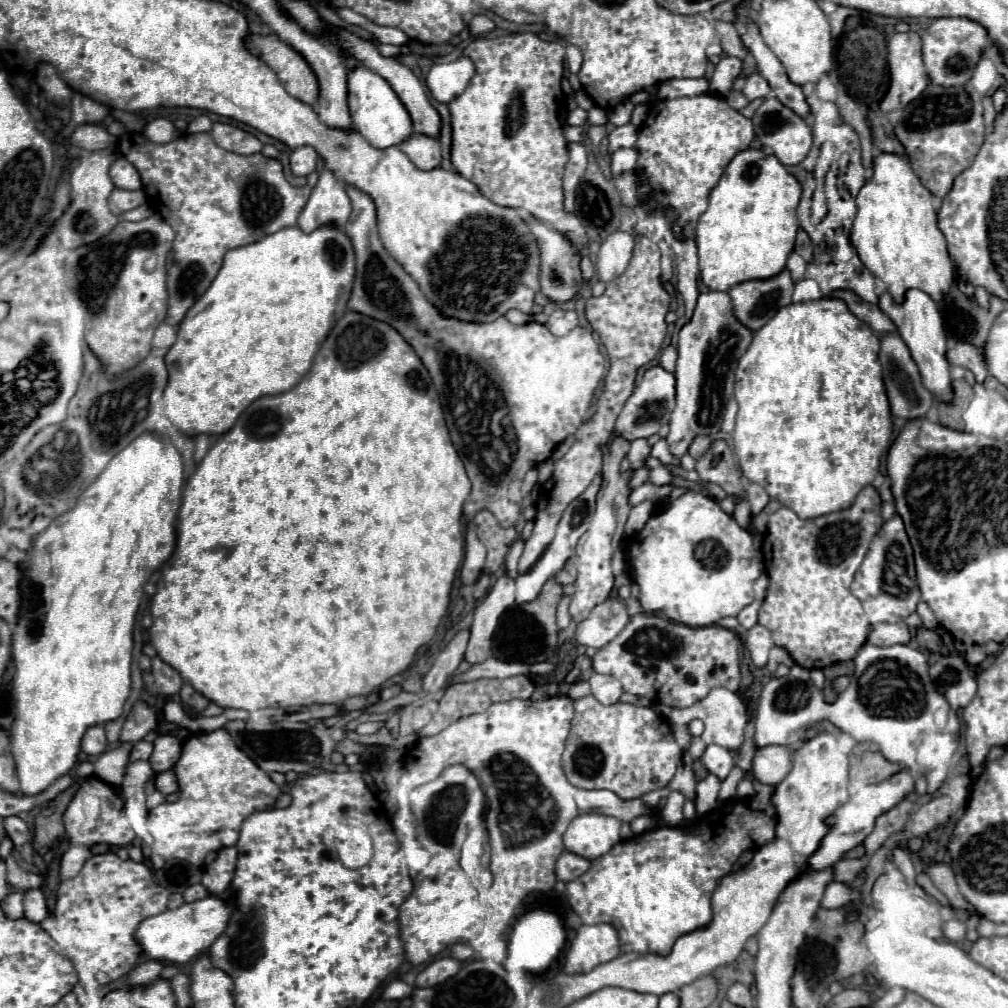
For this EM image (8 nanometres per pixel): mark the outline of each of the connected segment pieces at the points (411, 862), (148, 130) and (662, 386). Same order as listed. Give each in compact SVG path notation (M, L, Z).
M420 846L408 848L408 850L404 850L404 852L406 852L406 862L408 862L408 866L410 866L412 876L416 876L416 874L430 862L430 858L432 858L432 854L430 854L428 850L420 848Z
M156 118L142 128L142 134L152 142L172 142L180 136L176 126L166 118Z
M652 366L644 372L642 380L636 384L632 396L628 398L624 410L620 412L616 420L614 434L626 438L626 440L636 440L636 438L648 438L650 434L656 434L664 424L668 424L670 414L674 410L674 400L676 400L676 380L674 374L664 370L662 366Z

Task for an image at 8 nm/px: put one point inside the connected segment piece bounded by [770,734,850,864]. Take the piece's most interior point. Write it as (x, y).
(817, 785)

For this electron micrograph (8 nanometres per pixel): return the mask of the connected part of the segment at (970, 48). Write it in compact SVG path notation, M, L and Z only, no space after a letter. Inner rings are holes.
M936 18L926 28L924 46L922 46L924 64L932 84L938 84L938 86L966 84L972 78L974 68L988 44L990 44L990 36L986 28L982 28L982 24L970 18Z

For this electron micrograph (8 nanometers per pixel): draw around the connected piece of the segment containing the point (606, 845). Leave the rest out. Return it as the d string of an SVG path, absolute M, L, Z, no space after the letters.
M582 814L574 818L564 832L564 846L568 852L588 860L600 858L620 840L620 822L604 814Z

